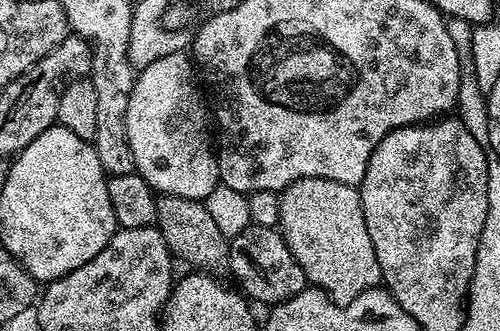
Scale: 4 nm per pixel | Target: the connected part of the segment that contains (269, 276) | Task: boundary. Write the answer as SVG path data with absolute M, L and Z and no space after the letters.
M249 225L228 247L230 274L240 281L239 289L249 299L257 298L267 304L279 304L298 296L306 289L304 270L296 263L290 248L284 243L283 233L270 226Z

